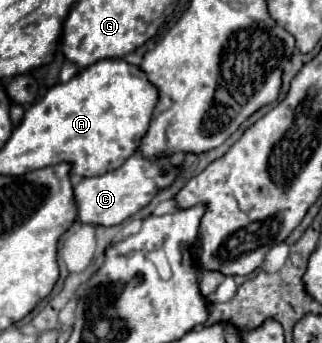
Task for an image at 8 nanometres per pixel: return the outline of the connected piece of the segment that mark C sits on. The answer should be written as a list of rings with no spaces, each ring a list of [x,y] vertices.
[[[139,150],[125,160],[123,166],[119,166],[113,172],[81,178],[81,182],[75,186],[75,202],[79,208],[79,222],[97,224],[97,226],[115,226],[145,208],[157,192],[169,188],[181,174],[181,166],[171,160],[171,156],[155,156],[145,158]]]

